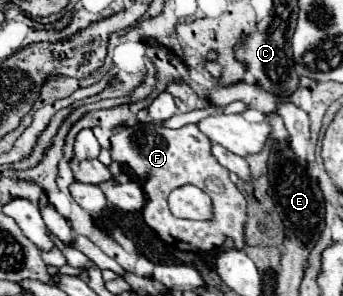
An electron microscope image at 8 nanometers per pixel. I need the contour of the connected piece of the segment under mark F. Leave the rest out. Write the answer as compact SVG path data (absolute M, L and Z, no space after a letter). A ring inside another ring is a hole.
M132 122L126 124L126 130L118 130L112 134L112 160L126 164L138 178L140 184L150 198L148 204L142 210L144 222L170 246L176 246L186 252L210 252L230 238L234 242L234 248L242 250L244 240L244 228L248 222L246 214L246 198L236 188L236 184L230 180L230 172L218 164L218 160L212 154L212 142L198 130L196 124L188 124L180 130L160 128L152 124L140 124ZM194 184L200 186L214 202L212 218L210 220L184 220L174 218L174 214L168 208L168 196L174 188Z

